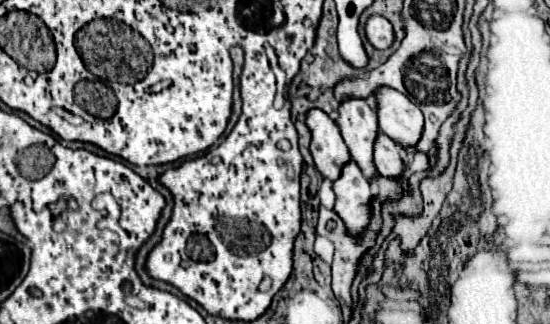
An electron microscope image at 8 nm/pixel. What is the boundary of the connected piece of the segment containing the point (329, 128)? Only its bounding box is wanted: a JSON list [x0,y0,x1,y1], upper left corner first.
[306,107,350,181]

